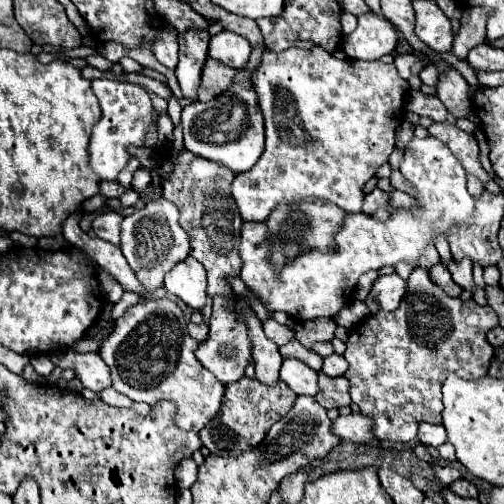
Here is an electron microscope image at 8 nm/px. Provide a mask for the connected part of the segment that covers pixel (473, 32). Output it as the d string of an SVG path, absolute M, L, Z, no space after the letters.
M475 6L475 8L463 10L461 30L453 40L453 54L459 60L465 60L467 52L473 46L479 46L485 42L485 24L487 24L489 14L491 14L491 10L485 6Z

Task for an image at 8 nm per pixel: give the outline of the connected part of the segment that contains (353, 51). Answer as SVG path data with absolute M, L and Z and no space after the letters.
M375 12L357 16L357 28L345 38L343 52L355 60L379 60L397 46L395 26Z

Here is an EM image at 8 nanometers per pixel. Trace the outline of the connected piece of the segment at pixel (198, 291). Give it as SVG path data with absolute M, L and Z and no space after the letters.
M187 256L185 260L177 262L165 274L165 288L173 296L181 298L189 308L203 310L207 300L207 278L203 264L197 262L193 256Z

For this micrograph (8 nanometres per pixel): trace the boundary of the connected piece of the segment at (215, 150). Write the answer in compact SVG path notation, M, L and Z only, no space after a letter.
M257 48L252 50L247 65L237 70L239 72L231 88L223 94L219 94L217 98L213 98L211 102L193 102L189 106L183 108L183 116L181 116L181 122L183 122L183 136L185 136L185 148L191 150L193 154L197 156L203 156L207 160L213 160L213 162L223 162L227 168L231 168L235 174L239 172L245 172L249 170L261 156L263 152L263 144L265 144L265 134L263 134L263 116L261 116L261 108L259 108L259 100L257 100L257 92L253 90L253 82L251 82L251 76L253 76L254 69L259 65L261 56L264 52L264 48Z

